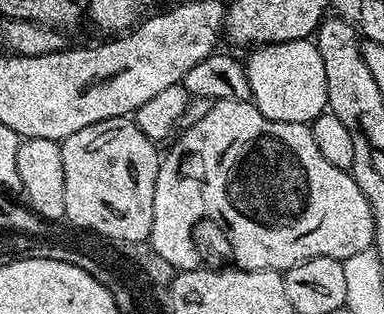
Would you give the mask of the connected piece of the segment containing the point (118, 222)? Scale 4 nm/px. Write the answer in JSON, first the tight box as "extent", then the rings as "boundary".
{"extent":[61,117,161,244],"boundary":[[[113,117],[109,121],[97,121],[93,125],[85,125],[85,129],[77,129],[77,133],[70,135],[61,143],[61,165],[65,165],[65,219],[72,228],[82,229],[87,233],[94,233],[104,240],[116,239],[119,243],[146,244],[153,229],[153,189],[157,185],[157,173],[161,162],[161,151],[158,151],[156,140],[145,137],[141,129],[131,117]]]}

